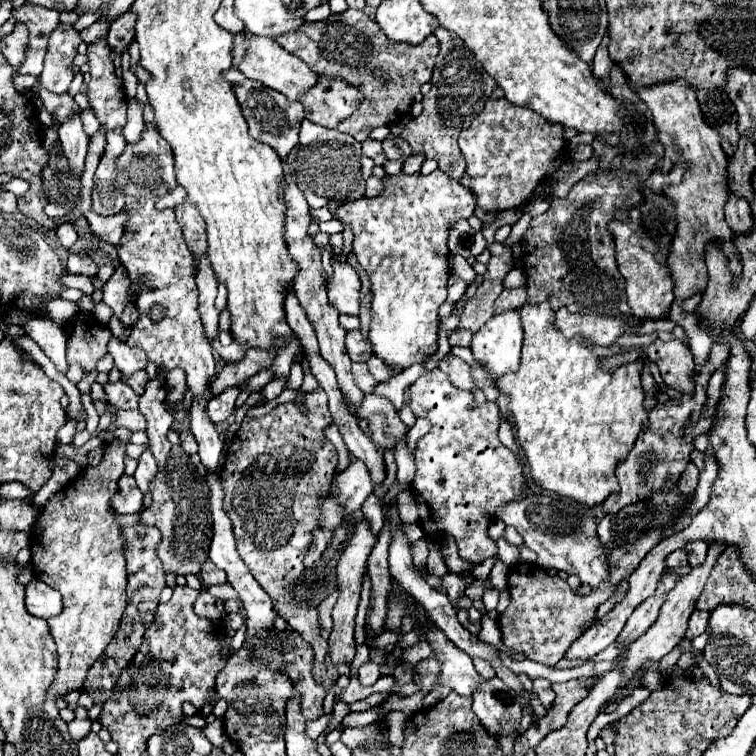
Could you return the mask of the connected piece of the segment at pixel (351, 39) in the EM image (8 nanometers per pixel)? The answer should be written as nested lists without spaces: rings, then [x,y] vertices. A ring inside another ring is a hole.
[[[361,10],[331,14],[323,22],[307,22],[303,30],[295,30],[295,34],[283,34],[279,44],[287,52],[299,56],[307,66],[311,66],[315,74],[343,78],[365,94],[359,110],[355,110],[337,126],[339,132],[351,136],[355,136],[365,126],[389,126],[405,118],[421,84],[431,80],[431,70],[439,52],[439,42],[433,34],[415,46],[389,40],[379,24]]]

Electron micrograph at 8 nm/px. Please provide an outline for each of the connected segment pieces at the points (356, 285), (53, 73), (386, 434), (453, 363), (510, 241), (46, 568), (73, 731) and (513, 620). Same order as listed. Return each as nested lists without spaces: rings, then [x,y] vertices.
[[[329,246],[329,254],[331,254],[331,268],[333,268],[333,274],[327,284],[329,302],[339,310],[339,314],[357,316],[359,314],[359,288],[361,288],[357,272],[349,266],[349,262],[335,260],[331,246]]]
[[[59,24],[49,36],[45,68],[41,72],[41,82],[47,90],[55,94],[67,92],[73,80],[73,58],[77,56],[77,46],[81,44],[79,32],[67,24]]]
[[[367,394],[357,406],[357,418],[369,420],[371,438],[383,450],[395,452],[395,446],[407,434],[407,426],[397,416],[397,408],[383,396]]]
[[[447,354],[441,362],[439,362],[439,370],[447,372],[447,376],[451,378],[453,386],[461,388],[461,390],[469,390],[473,392],[477,386],[471,378],[471,368],[461,360],[461,358],[455,358],[451,354]]]
[[[523,214],[521,216],[521,220],[513,226],[513,230],[511,230],[511,234],[509,234],[509,238],[503,242],[503,246],[515,246],[521,238],[523,238],[523,234],[525,234],[525,230],[529,228],[529,222],[531,222],[531,216],[527,216],[527,214]]]
[[[109,442],[105,446],[103,462],[91,470],[81,470],[73,480],[69,480],[59,492],[55,492],[49,502],[39,508],[35,516],[35,528],[31,530],[31,566],[35,578],[43,580],[47,586],[55,588],[63,596],[63,612],[55,618],[49,618],[49,634],[53,636],[59,648],[59,668],[53,684],[49,686],[49,698],[59,698],[71,690],[81,690],[83,680],[91,664],[103,654],[115,630],[119,628],[123,610],[125,610],[125,558],[123,558],[123,536],[115,518],[111,516],[111,496],[117,492],[117,482],[123,474],[123,442]]]
[[[77,708],[75,710],[75,720],[69,724],[69,734],[75,742],[79,742],[79,738],[85,738],[91,730],[91,720],[87,716],[85,708]]]
[[[663,528],[647,530],[639,542],[631,542],[631,546],[617,546],[617,548],[605,548],[607,550],[607,562],[611,562],[611,578],[599,586],[599,590],[591,590],[589,596],[581,596],[569,588],[565,580],[561,580],[557,574],[551,574],[535,564],[517,562],[509,566],[509,594],[511,604],[507,610],[499,616],[499,624],[503,630],[503,644],[515,652],[525,654],[533,662],[541,662],[547,666],[555,666],[571,642],[583,634],[593,622],[599,606],[609,600],[617,588],[619,582],[627,580],[629,574],[639,566],[639,562],[647,556],[651,548],[655,548],[663,540]]]

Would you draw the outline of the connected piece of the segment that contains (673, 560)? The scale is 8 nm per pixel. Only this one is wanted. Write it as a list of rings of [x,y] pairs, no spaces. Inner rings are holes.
[[[675,550],[667,556],[667,568],[677,568],[687,564],[687,552],[685,550]]]

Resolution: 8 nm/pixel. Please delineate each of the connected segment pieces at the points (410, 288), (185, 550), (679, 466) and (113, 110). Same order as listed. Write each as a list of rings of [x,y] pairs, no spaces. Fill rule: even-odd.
[[[435,170],[431,172],[429,176],[423,176],[421,172],[417,174],[397,174],[397,176],[385,176],[383,178],[383,184],[385,184],[385,190],[375,196],[375,198],[359,198],[359,200],[351,200],[351,202],[345,202],[341,204],[337,210],[335,210],[335,218],[339,222],[343,222],[345,226],[351,228],[353,232],[353,254],[357,256],[357,262],[365,268],[369,280],[371,280],[371,330],[369,330],[369,340],[371,340],[371,346],[373,346],[373,354],[377,358],[381,358],[385,364],[389,366],[401,366],[401,368],[409,368],[411,364],[417,364],[417,362],[423,362],[427,356],[435,354],[437,352],[437,330],[439,330],[439,316],[437,316],[437,308],[445,302],[447,298],[447,280],[449,280],[449,228],[457,222],[457,220],[467,220],[471,214],[473,214],[473,208],[475,208],[475,198],[471,194],[471,190],[463,188],[459,182],[455,182],[453,178],[449,178],[447,174],[443,174],[441,170]]]
[[[157,370],[155,378],[149,380],[143,396],[139,398],[139,412],[147,420],[147,436],[149,450],[157,460],[157,474],[149,484],[153,494],[153,504],[141,512],[145,524],[153,524],[161,532],[159,542],[159,558],[163,562],[165,572],[173,574],[199,574],[199,566],[207,562],[207,550],[211,544],[211,510],[207,510],[207,482],[197,472],[197,466],[191,462],[189,454],[181,446],[173,446],[167,440],[167,432],[173,422],[173,414],[165,408],[165,378],[161,370]]]
[[[715,344],[709,356],[709,362],[701,368],[699,374],[695,374],[695,394],[687,396],[683,394],[683,400],[671,400],[671,404],[667,406],[657,406],[649,412],[649,428],[643,430],[633,446],[633,450],[629,452],[629,456],[617,466],[615,476],[619,480],[619,492],[609,496],[603,502],[603,512],[605,514],[617,514],[623,506],[641,502],[643,498],[647,498],[647,494],[653,494],[655,490],[663,490],[663,482],[667,478],[679,478],[679,474],[683,474],[683,470],[689,464],[689,454],[693,452],[693,446],[687,446],[687,442],[683,442],[683,430],[687,428],[687,422],[695,422],[695,418],[699,418],[701,410],[703,410],[703,402],[705,402],[705,388],[707,388],[707,378],[711,378],[711,374],[723,366],[723,362],[729,356],[729,348],[725,344]]]
[[[105,36],[89,44],[87,48],[89,66],[91,66],[87,96],[95,110],[97,120],[101,122],[101,128],[107,132],[115,128],[123,128],[127,122],[127,102],[123,102],[125,92],[119,78],[115,78],[115,66],[109,54],[111,48],[107,46]]]

